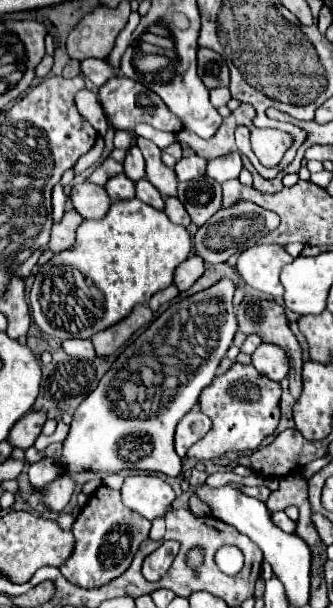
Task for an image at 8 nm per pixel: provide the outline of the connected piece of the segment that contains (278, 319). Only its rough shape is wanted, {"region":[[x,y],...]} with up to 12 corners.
{"region":[[246,295],[238,331],[280,345],[290,359],[290,393],[302,393],[302,349],[284,309]]}

